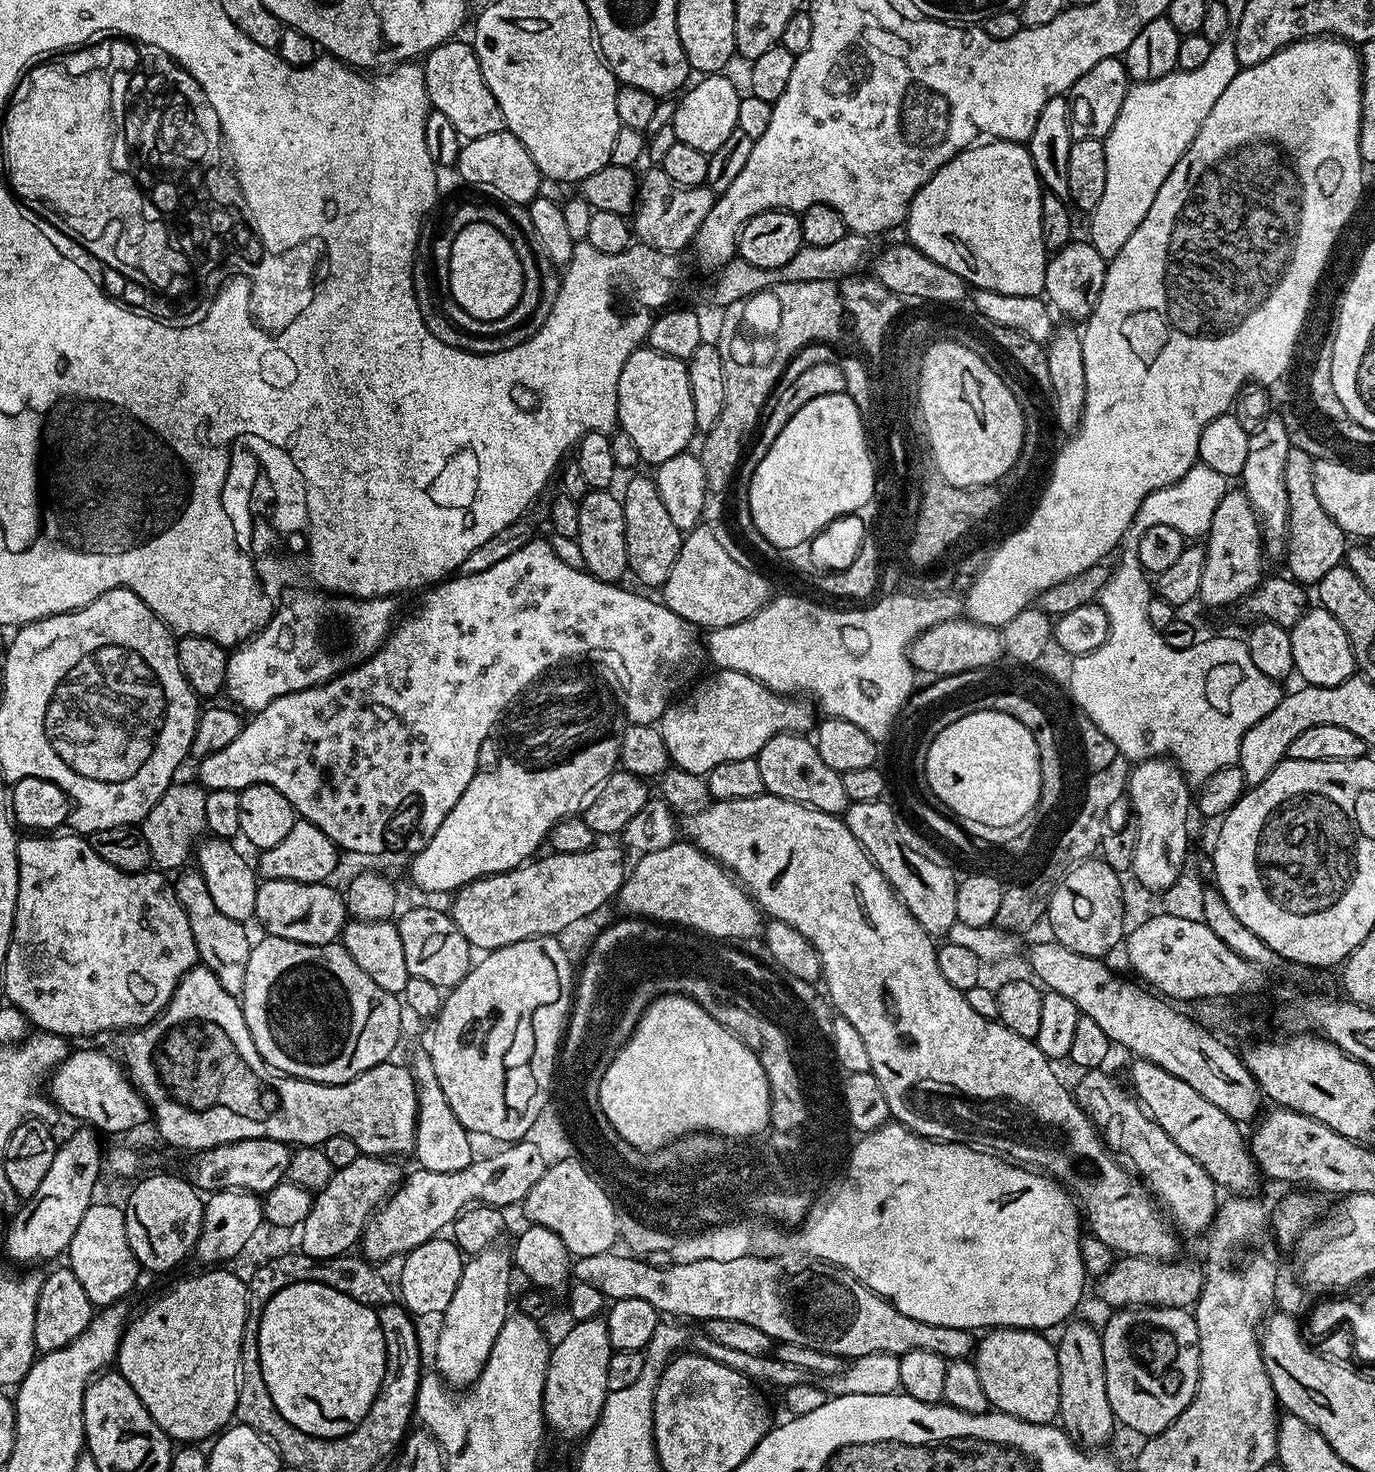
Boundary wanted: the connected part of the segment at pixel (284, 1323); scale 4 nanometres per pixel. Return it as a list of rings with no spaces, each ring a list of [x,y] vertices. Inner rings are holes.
[[[299,1281],[297,1284],[278,1290],[270,1298],[270,1302],[267,1302],[265,1309],[262,1310],[261,1325],[258,1326],[258,1351],[261,1359],[262,1378],[265,1379],[270,1397],[274,1400],[274,1406],[278,1408],[279,1414],[282,1414],[282,1418],[286,1418],[286,1422],[290,1422],[290,1426],[318,1438],[338,1438],[353,1432],[358,1426],[358,1422],[362,1422],[362,1418],[366,1418],[370,1406],[376,1401],[376,1395],[380,1392],[386,1370],[386,1342],[382,1338],[382,1326],[377,1309],[368,1307],[362,1302],[355,1301],[354,1298],[347,1297],[346,1294],[339,1293],[338,1290],[316,1281]]]

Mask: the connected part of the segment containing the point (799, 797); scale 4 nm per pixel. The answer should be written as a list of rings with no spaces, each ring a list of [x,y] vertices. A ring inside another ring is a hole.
[[[795,731],[779,732],[766,742],[766,746],[762,746],[762,750],[756,755],[756,761],[767,795],[807,804],[808,807],[817,808],[831,816],[847,812],[850,801],[846,786],[842,786],[841,773],[830,770],[830,766],[822,762],[822,754],[818,754],[815,743],[809,737],[807,740],[804,734]]]

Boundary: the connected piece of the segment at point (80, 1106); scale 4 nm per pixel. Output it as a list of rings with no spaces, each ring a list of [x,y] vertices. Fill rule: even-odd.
[[[203,966],[194,967],[185,974],[174,990],[170,1002],[155,1020],[151,1020],[143,1028],[129,1031],[125,1036],[128,1037],[125,1038],[124,1045],[120,1048],[120,1056],[124,1059],[125,1066],[128,1067],[128,1076],[132,1079],[133,1085],[128,1081],[123,1066],[110,1053],[99,1052],[96,1048],[80,1048],[77,1052],[76,1049],[69,1051],[68,1057],[56,1067],[56,1071],[52,1073],[46,1084],[47,1095],[63,1115],[65,1112],[66,1115],[80,1120],[76,1122],[83,1122],[104,1134],[105,1132],[132,1132],[147,1122],[149,1104],[152,1107],[152,1116],[156,1119],[156,1128],[160,1131],[161,1138],[176,1148],[189,1148],[189,1153],[192,1154],[203,1152],[206,1148],[217,1148],[223,1144],[233,1144],[239,1140],[253,1140],[254,1138],[280,1140],[289,1146],[323,1146],[327,1140],[335,1136],[349,1136],[354,1142],[354,1146],[358,1146],[361,1154],[385,1158],[399,1157],[399,1152],[411,1153],[416,1147],[416,1079],[412,1077],[411,1067],[404,1065],[403,1068],[400,1064],[385,1062],[358,1074],[345,1084],[319,1084],[277,1072],[275,1068],[265,1063],[262,1054],[258,1054],[258,1046],[254,1046],[254,1038],[250,1038],[250,1026],[246,1026],[246,1018],[244,1011],[240,1008],[239,999],[226,990],[222,990],[222,982],[218,982],[218,978],[214,978],[212,971]]]

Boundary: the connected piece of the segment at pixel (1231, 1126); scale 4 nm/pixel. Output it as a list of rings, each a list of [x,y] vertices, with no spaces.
[[[1132,1060],[1131,1091],[1144,1105],[1149,1116],[1194,1158],[1210,1174],[1210,1178],[1221,1189],[1229,1188],[1232,1194],[1252,1194],[1262,1181],[1262,1173],[1256,1167],[1249,1141],[1240,1133],[1241,1125],[1198,1094],[1188,1082],[1167,1073],[1152,1061]]]

